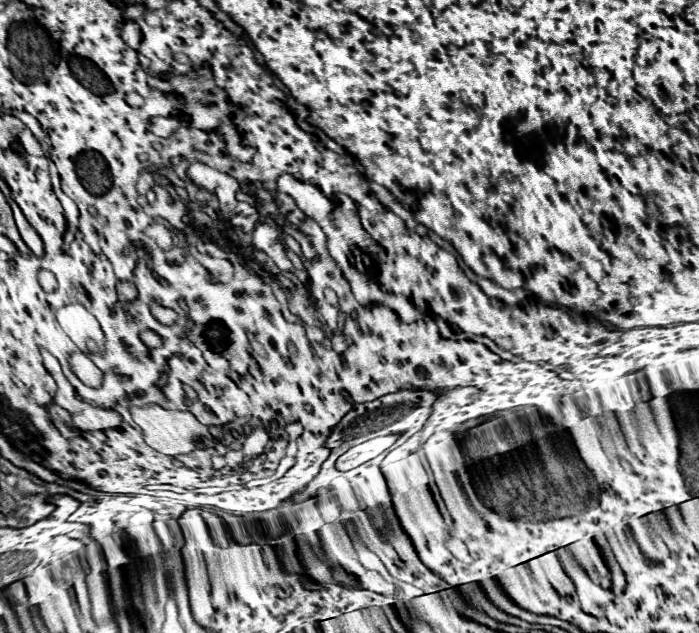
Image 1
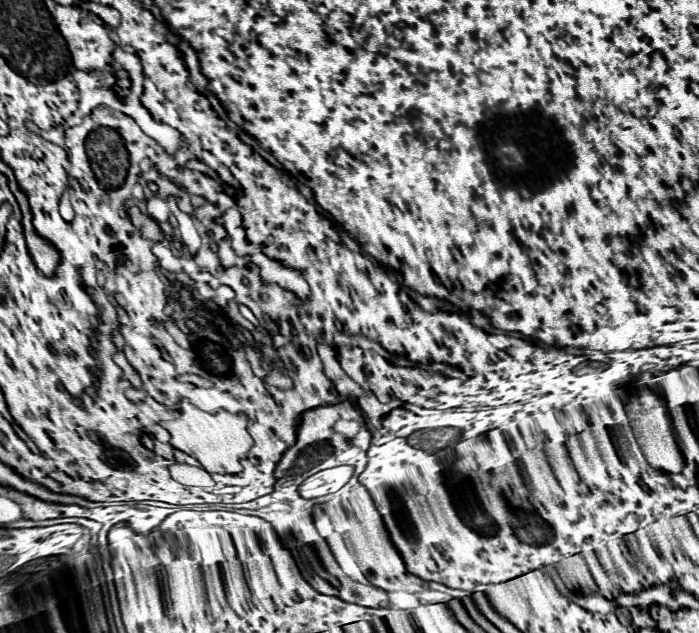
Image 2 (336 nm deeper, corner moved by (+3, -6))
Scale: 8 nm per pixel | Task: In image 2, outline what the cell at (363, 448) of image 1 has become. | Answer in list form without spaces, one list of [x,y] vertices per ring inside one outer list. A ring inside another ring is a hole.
[[[335,466],[329,470],[321,470],[313,476],[309,476],[301,486],[299,486],[299,494],[303,498],[319,498],[331,492],[337,492],[341,486],[345,486],[349,482],[349,478],[353,476],[353,466]]]

